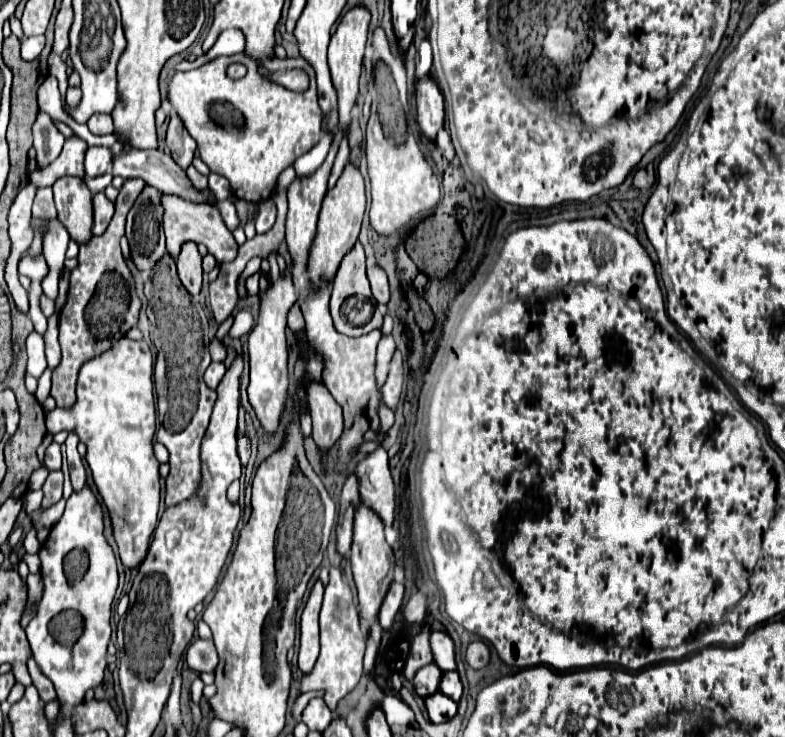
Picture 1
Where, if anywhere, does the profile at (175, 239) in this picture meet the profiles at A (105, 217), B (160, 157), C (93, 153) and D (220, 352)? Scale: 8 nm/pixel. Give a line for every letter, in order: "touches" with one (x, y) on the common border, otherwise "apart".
A: apart
B: touches (188, 199)
C: apart
D: apart

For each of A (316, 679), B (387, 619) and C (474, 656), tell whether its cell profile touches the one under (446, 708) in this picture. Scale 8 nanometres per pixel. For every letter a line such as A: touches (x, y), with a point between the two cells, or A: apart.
A: apart
B: apart
C: apart

